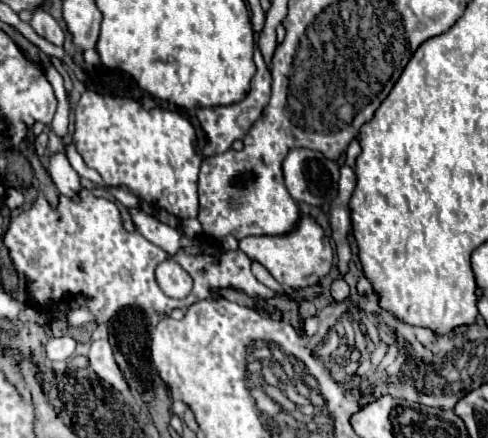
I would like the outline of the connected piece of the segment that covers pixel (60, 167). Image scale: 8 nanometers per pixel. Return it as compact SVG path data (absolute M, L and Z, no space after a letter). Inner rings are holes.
M54 153L50 157L50 163L48 163L46 169L48 169L54 185L58 187L58 191L62 195L74 197L74 193L78 193L78 189L80 189L80 177L72 169L72 165L68 163L68 159L66 159L64 153Z

